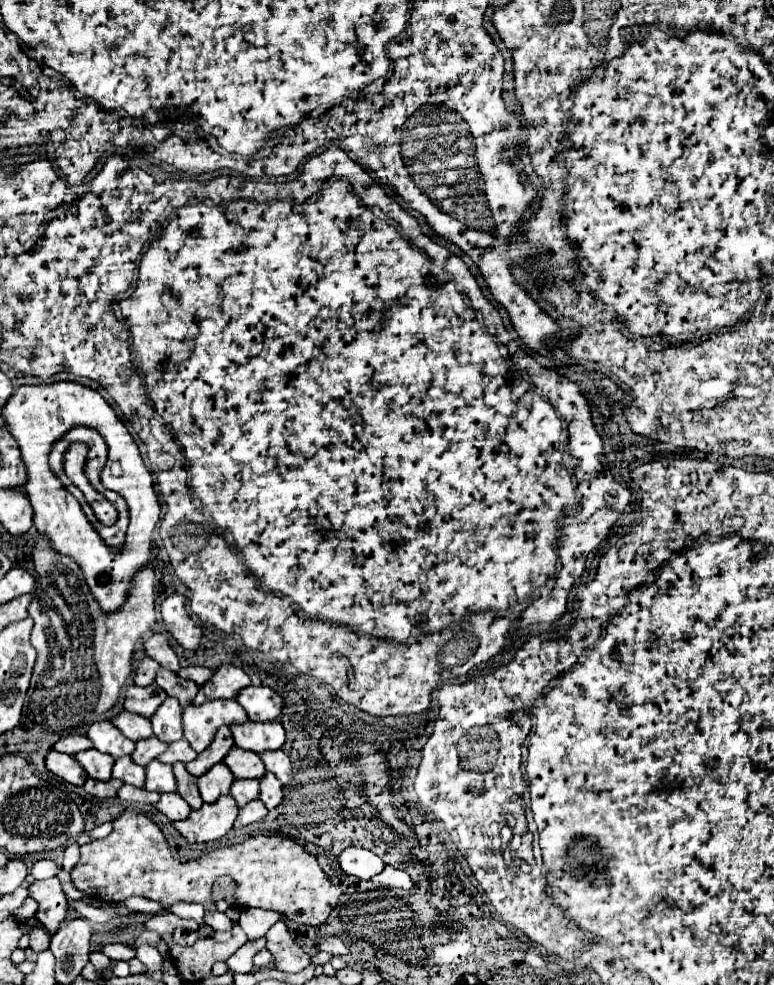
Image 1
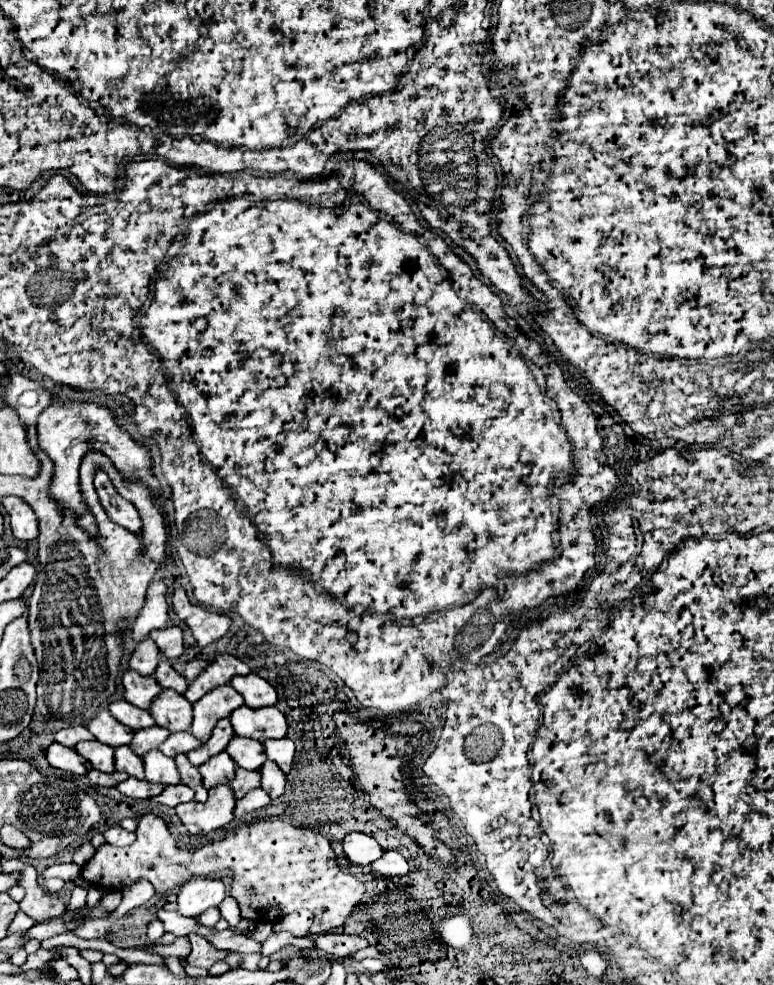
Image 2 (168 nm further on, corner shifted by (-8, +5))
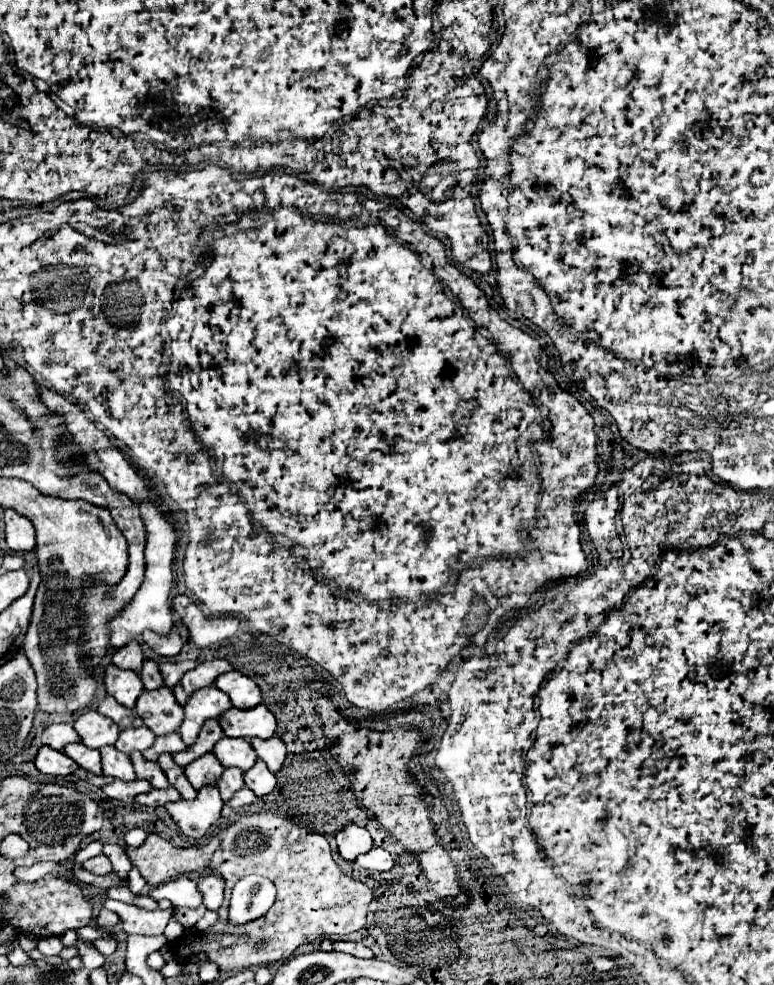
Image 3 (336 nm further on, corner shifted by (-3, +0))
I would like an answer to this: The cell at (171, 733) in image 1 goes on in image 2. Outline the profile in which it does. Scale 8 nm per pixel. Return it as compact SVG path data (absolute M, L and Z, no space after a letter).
M164 689L156 699L150 703L150 715L154 717L156 725L176 733L176 731L188 731L192 725L192 705L186 701L184 695Z

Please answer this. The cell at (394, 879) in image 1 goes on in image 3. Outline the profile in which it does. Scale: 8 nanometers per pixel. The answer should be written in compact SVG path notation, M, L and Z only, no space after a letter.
M373 848L371 852L361 854L355 862L357 862L361 868L375 870L375 872L389 872L389 870L395 866L393 856L391 856L387 850L383 850L383 848Z

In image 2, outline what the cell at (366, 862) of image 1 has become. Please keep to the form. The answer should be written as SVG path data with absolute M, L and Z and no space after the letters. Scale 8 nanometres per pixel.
M350 831L342 843L344 843L344 853L352 865L370 865L384 853L382 847L376 843L376 839L358 831Z

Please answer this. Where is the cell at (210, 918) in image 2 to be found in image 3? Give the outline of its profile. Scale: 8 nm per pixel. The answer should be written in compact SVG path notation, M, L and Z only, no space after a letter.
M199 906L199 908L174 908L177 920L179 920L183 926L195 926L195 924L203 918L205 912L207 912L205 906Z

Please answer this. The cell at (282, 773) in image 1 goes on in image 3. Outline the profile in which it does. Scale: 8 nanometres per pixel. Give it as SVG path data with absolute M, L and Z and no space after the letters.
M273 736L269 740L261 740L261 738L253 738L251 746L255 748L257 756L267 764L267 768L275 774L281 770L283 762L285 762L285 742L279 736Z

